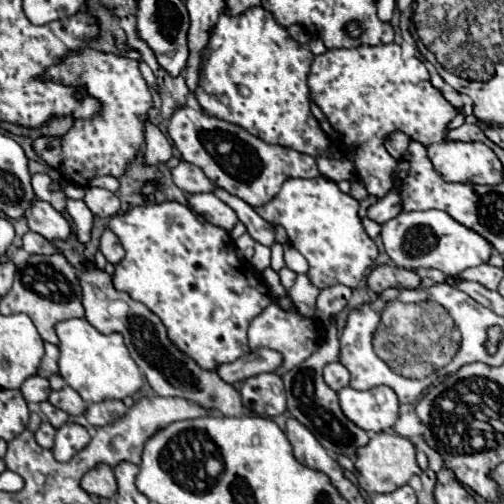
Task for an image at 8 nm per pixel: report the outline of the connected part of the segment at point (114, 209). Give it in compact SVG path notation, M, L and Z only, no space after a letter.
M89 187L83 199L91 211L99 217L107 217L107 215L115 215L121 209L121 203L117 196L103 188Z

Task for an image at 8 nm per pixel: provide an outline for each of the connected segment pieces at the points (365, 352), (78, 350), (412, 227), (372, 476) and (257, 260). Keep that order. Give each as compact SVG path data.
M362 309L349 311L345 329L343 329L341 337L339 337L339 341L341 341L341 363L343 363L343 365L349 369L349 373L351 373L351 387L353 387L353 389L371 389L371 387L377 387L377 385L387 385L387 387L391 387L391 389L397 393L397 397L399 397L401 403L415 403L415 401L419 399L419 381L417 381L417 379L405 379L405 377L393 373L393 371L375 355L373 345L371 345L373 333L375 333L373 321L369 321L369 319L363 321L363 319L367 319L367 317L365 317L365 313Z
M67 319L57 323L57 335L59 335L59 371L61 377L69 387L73 387L83 401L87 403L99 403L107 399L119 399L133 397L139 393L143 385L143 373L139 371L137 363L131 359L123 337L119 333L103 335L95 327L91 327L85 319Z
M439 209L429 211L409 211L381 225L381 239L387 255L395 265L403 269L419 269L419 267L435 267L443 271L447 277L457 275L469 267L477 267L487 263L493 245L481 237L477 231L457 223L451 215Z
M379 433L363 449L359 449L355 457L355 467L359 471L357 473L359 485L367 493L391 493L405 485L413 475L421 473L415 459L415 445L409 439L393 433Z
M255 245L255 255L253 255L251 263L253 263L259 271L263 271L263 269L269 267L269 261L271 261L271 249L265 247L265 245Z

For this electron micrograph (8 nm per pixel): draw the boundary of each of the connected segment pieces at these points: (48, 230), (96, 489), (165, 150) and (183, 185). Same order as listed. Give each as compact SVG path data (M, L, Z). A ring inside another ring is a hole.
M35 201L27 213L29 229L43 235L47 241L65 241L73 235L71 223L45 201Z
M97 465L97 467L89 469L81 479L81 487L87 493L99 495L99 497L113 497L117 493L113 469L109 465Z
M153 123L145 125L145 163L157 165L167 163L173 157L173 145L171 141L155 127Z
M181 161L175 169L171 169L171 175L173 175L173 181L175 185L185 191L187 195L195 195L195 193L211 193L215 191L215 183L195 165L187 163L187 161Z

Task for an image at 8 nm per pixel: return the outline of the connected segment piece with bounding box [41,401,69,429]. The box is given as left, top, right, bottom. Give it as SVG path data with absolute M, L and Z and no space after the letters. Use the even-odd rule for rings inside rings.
M43 401L43 403L41 403L41 411L45 413L45 417L49 419L49 423L51 423L55 429L59 429L63 423L69 421L69 415L67 415L65 411L53 407L49 401Z

